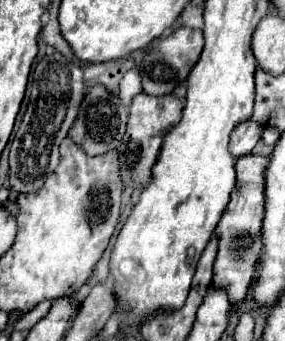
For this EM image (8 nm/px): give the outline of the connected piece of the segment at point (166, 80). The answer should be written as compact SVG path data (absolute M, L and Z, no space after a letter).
M180 26L176 28L170 36L162 36L158 40L154 40L144 52L142 52L142 60L140 60L140 76L142 76L142 88L152 94L152 96L162 96L172 92L172 88L186 80L190 68L194 66L194 62L198 60L200 52L204 46L204 38L202 38L202 30L194 30L194 28L186 28Z

